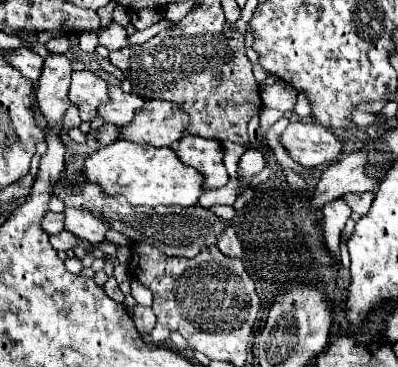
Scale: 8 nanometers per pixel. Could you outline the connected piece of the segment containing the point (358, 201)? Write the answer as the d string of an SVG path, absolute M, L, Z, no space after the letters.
M365 192L365 194L361 194L361 196L355 196L355 194L343 196L343 200L347 202L347 206L349 206L355 214L359 214L359 216L365 216L365 214L369 212L373 198L375 198L373 192Z

